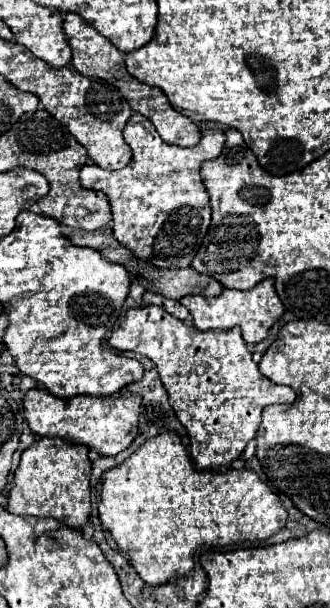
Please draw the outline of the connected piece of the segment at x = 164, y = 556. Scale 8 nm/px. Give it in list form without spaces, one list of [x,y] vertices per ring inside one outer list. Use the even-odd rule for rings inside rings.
[[[166,431],[144,441],[124,463],[108,469],[102,475],[100,501],[98,515],[104,531],[110,531],[116,545],[122,545],[128,561],[134,565],[142,581],[150,585],[160,585],[172,575],[192,571],[192,553],[200,545],[225,546],[246,542],[246,539],[249,542],[262,541],[280,531],[288,519],[278,495],[272,493],[252,469],[194,469],[176,431]]]

